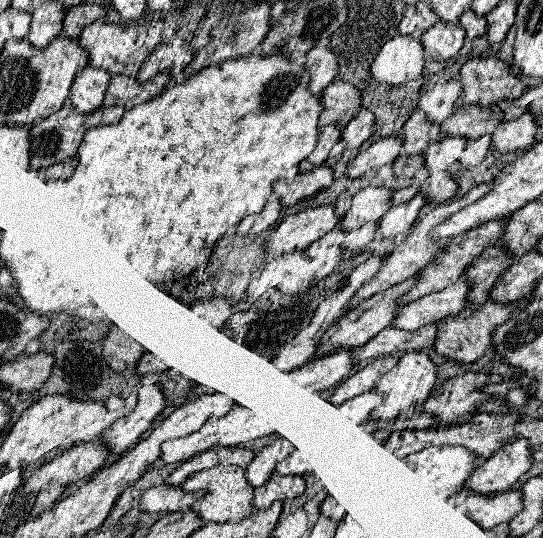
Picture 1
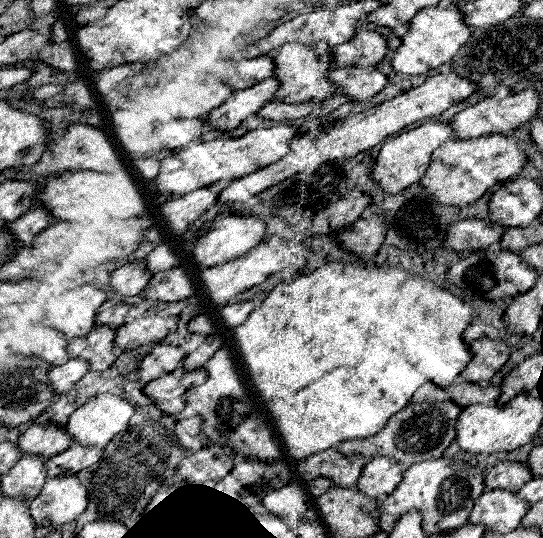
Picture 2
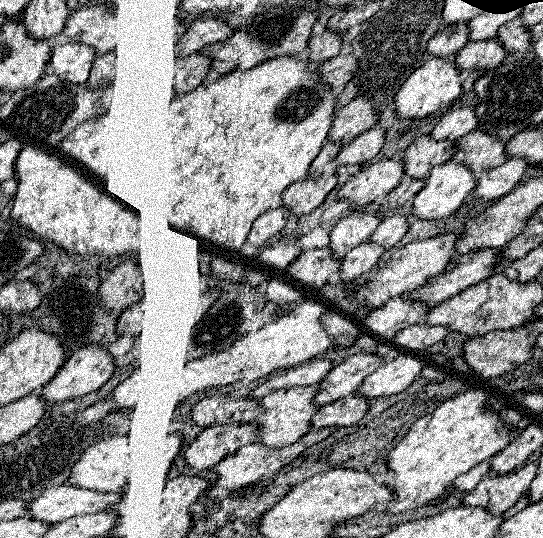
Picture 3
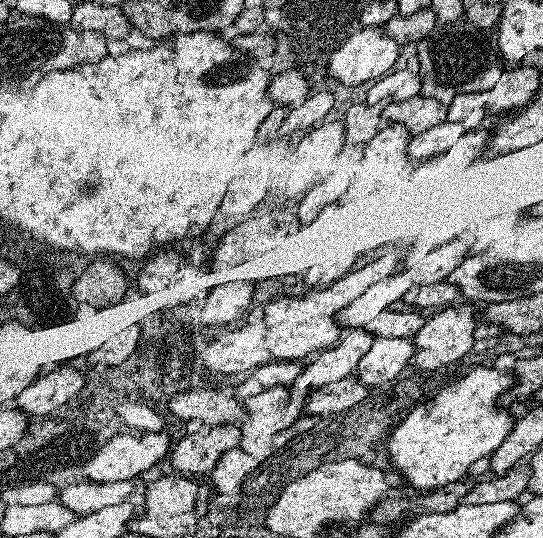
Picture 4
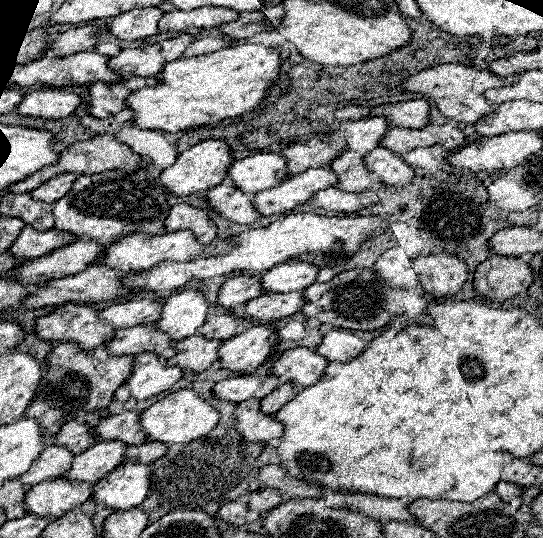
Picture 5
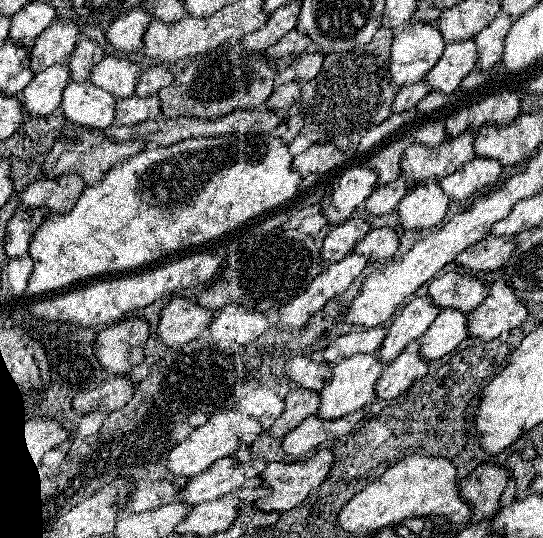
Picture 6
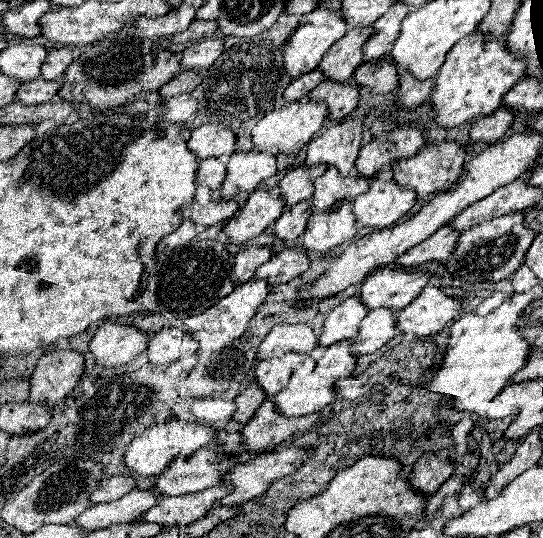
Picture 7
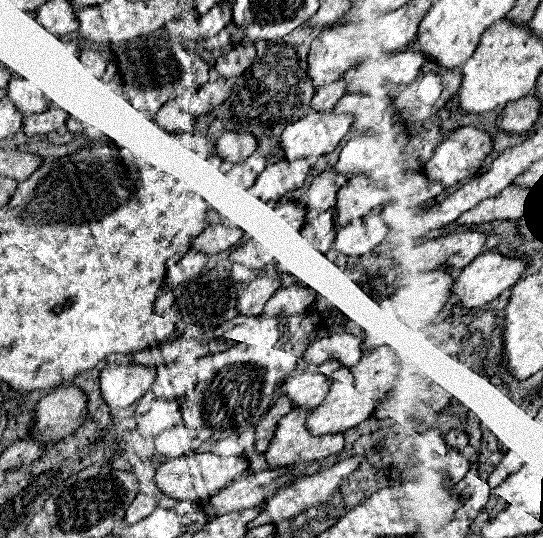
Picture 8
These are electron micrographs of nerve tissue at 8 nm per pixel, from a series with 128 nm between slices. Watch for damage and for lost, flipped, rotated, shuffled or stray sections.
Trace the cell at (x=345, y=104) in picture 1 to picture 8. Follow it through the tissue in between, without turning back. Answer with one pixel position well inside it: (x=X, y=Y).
(x=236, y=147)

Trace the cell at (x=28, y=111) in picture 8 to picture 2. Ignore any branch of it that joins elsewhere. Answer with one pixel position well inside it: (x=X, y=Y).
(x=354, y=514)

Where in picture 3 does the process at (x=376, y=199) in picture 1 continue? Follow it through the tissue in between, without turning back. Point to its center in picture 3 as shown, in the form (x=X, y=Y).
(x=357, y=227)

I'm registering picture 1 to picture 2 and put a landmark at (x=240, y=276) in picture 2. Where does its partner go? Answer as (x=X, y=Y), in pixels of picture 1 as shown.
(x=248, y=272)

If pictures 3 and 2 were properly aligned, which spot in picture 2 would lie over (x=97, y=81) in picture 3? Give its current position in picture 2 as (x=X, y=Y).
(x=367, y=451)

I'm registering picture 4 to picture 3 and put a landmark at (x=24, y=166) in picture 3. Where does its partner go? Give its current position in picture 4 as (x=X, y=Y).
(x=14, y=128)

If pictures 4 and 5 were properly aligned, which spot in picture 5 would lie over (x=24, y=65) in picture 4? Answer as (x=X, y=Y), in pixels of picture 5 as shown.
(x=479, y=519)

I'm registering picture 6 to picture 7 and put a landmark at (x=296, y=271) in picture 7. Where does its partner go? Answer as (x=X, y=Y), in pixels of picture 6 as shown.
(x=379, y=263)

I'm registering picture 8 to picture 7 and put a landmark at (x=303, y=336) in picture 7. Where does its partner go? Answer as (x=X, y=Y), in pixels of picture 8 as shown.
(x=324, y=353)

